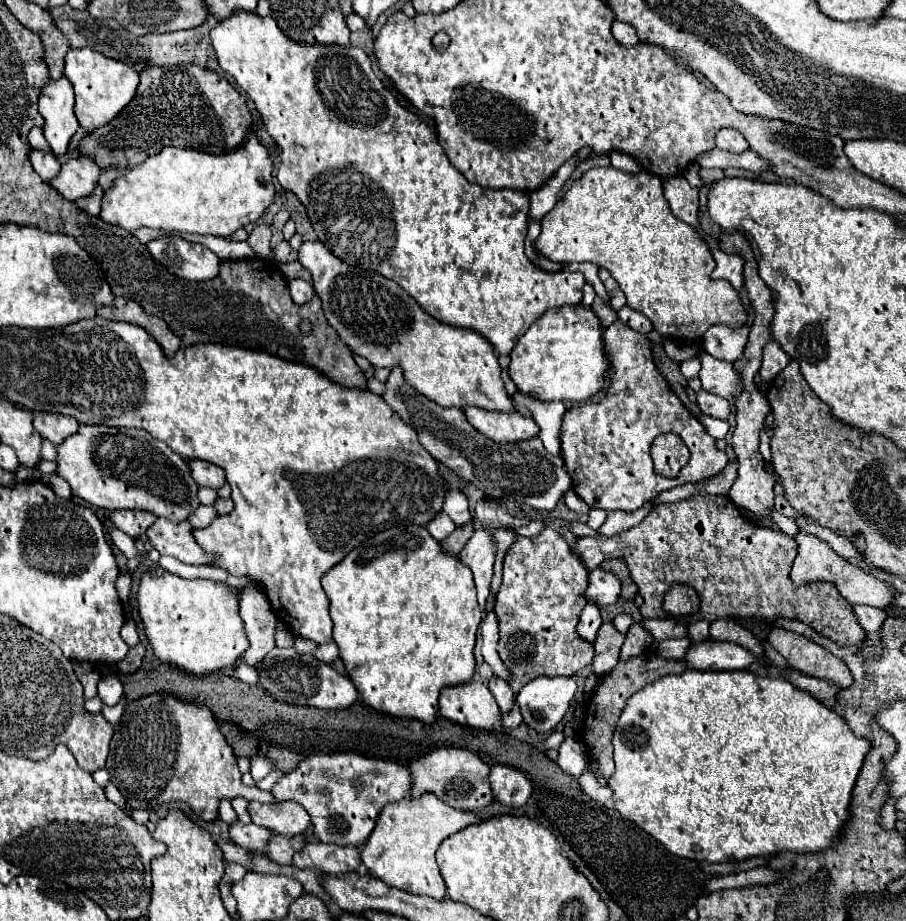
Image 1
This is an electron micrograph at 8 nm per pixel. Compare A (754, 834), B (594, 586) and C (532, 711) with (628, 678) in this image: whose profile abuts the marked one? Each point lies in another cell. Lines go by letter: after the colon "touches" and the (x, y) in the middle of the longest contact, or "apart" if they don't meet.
A: touches (624, 706)
B: apart
C: apart

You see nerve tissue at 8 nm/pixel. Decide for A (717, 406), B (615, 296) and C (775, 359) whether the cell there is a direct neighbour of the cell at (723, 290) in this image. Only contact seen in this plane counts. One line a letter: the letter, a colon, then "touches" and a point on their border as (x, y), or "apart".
A: apart
B: touches (616, 282)
C: apart

